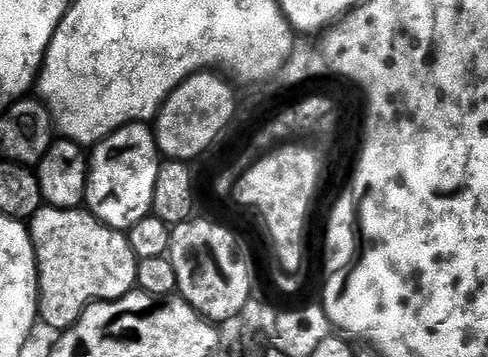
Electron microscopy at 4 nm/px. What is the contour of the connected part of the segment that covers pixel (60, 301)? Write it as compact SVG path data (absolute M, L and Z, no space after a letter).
M47 204L41 206L38 213L36 213L30 220L30 233L32 242L36 245L36 267L38 268L38 280L40 281L40 313L38 315L39 321L44 322L50 329L55 332L63 332L69 330L80 319L80 313L83 312L92 302L109 302L110 300L118 300L122 296L126 296L130 291L137 289L136 285L136 253L130 248L128 243L127 233L115 230L109 226L99 222L94 215L87 209L77 208L75 210L63 210L62 208L54 208Z

